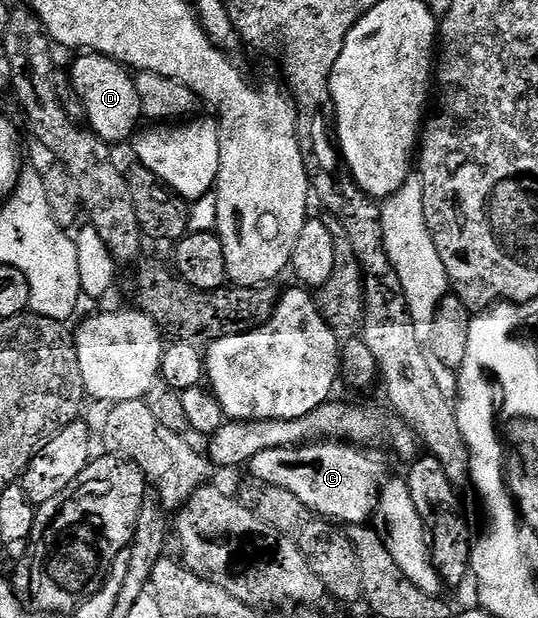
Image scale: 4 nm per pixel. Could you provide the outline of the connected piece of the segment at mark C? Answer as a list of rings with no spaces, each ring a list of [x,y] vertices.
[[[316,441],[305,443],[301,447],[265,449],[265,453],[257,453],[257,457],[251,459],[249,475],[250,478],[260,479],[269,485],[289,489],[289,493],[293,493],[301,505],[328,521],[339,525],[367,523],[377,510],[378,494],[388,472],[386,473],[386,457],[379,451],[366,451],[365,448],[366,446],[352,445],[346,441]]]

